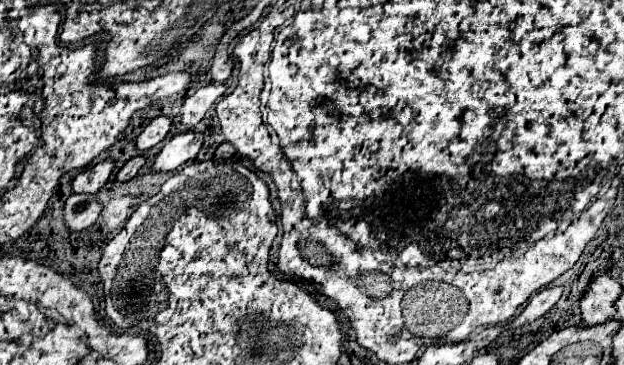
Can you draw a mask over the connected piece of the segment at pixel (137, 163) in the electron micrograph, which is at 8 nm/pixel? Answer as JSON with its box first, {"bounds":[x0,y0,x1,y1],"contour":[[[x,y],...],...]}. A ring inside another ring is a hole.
{"bounds":[116,155,146,183],"contour":[[[142,155],[128,159],[128,161],[122,165],[122,169],[116,173],[116,181],[120,181],[120,183],[130,181],[130,179],[132,179],[132,177],[138,173],[138,169],[140,169],[144,163],[146,163],[146,159],[144,159]]]}

